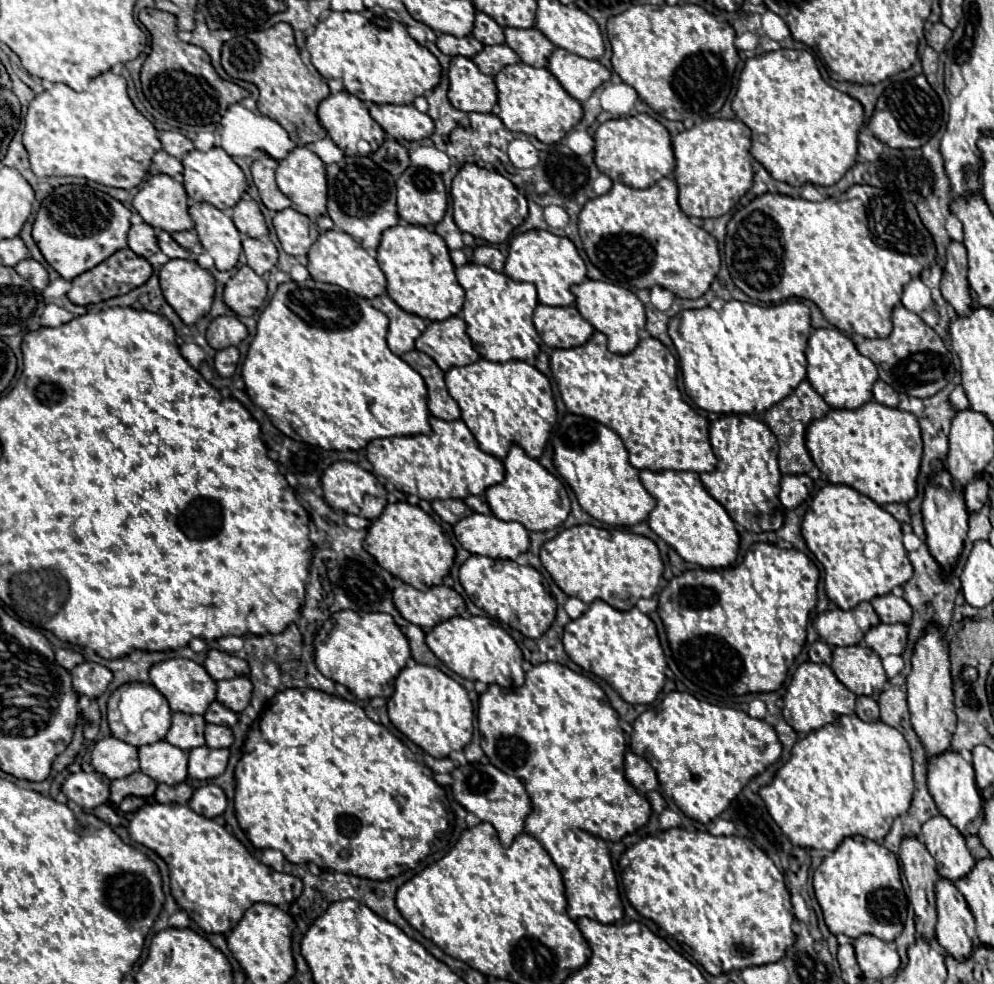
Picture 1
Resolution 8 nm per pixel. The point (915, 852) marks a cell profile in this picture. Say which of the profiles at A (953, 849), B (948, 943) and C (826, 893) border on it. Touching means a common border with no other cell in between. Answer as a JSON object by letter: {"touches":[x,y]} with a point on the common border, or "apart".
{"A":{"touches":[931,857]},"B":{"touches":[936,906]},"C":{"touches":[900,865]}}

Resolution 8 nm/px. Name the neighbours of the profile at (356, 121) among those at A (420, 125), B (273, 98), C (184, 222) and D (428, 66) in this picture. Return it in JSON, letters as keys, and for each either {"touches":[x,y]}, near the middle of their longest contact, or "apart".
{"A":{"touches":[376,121]},"B":{"touches":[318,117]},"C":"apart","D":{"touches":[356,96]}}

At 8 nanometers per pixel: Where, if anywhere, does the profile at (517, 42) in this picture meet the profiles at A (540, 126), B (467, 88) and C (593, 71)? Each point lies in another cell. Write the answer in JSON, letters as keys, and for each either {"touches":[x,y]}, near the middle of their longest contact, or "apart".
{"A":{"touches":[532,66]},"B":"apart","C":{"touches":[550,56]}}

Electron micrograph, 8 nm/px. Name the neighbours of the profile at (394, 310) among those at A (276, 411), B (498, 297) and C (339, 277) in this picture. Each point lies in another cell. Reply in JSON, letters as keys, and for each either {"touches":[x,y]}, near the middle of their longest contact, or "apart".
{"A":{"touches":[387,328]},"B":"apart","C":{"touches":[378,295]}}

